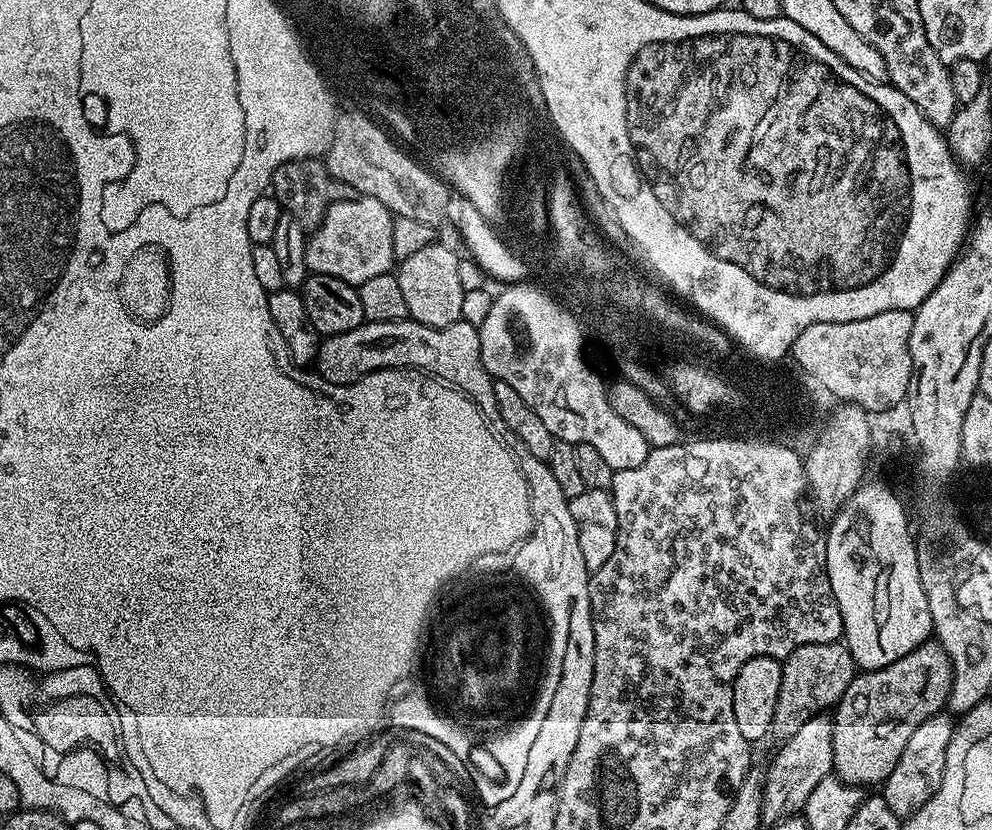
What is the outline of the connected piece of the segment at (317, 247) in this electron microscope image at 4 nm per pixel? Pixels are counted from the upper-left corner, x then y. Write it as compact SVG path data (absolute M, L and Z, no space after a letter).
M357 195L355 200L330 206L322 222L307 237L306 266L309 273L326 274L358 286L369 278L375 278L377 274L393 271L397 263L394 254L393 219L392 209L375 195Z

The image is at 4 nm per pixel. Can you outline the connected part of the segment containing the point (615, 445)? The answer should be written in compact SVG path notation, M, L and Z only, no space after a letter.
M509 283L500 288L500 293L495 293L486 320L478 327L480 353L486 370L492 375L493 381L504 380L518 390L522 402L526 402L526 406L530 406L530 410L542 418L542 423L553 438L562 438L567 444L594 446L594 450L598 450L598 454L602 454L602 458L606 458L614 470L642 466L650 446L646 438L642 438L642 434L638 434L638 430L626 422L626 418L618 418L618 414L614 414L614 406L610 406L608 401L606 380L588 365L584 357L585 328L550 291L543 287L535 288L530 283Z

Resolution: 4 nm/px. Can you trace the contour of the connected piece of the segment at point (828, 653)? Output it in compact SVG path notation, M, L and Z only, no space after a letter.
M843 642L798 646L798 650L794 650L794 654L790 654L782 663L782 686L778 689L778 706L774 706L771 730L771 735L779 738L793 736L802 725L810 722L810 718L835 709L846 686L850 686L850 682L858 675L848 645Z

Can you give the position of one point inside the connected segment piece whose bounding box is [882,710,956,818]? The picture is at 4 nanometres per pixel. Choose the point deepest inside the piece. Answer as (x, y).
(919, 771)

